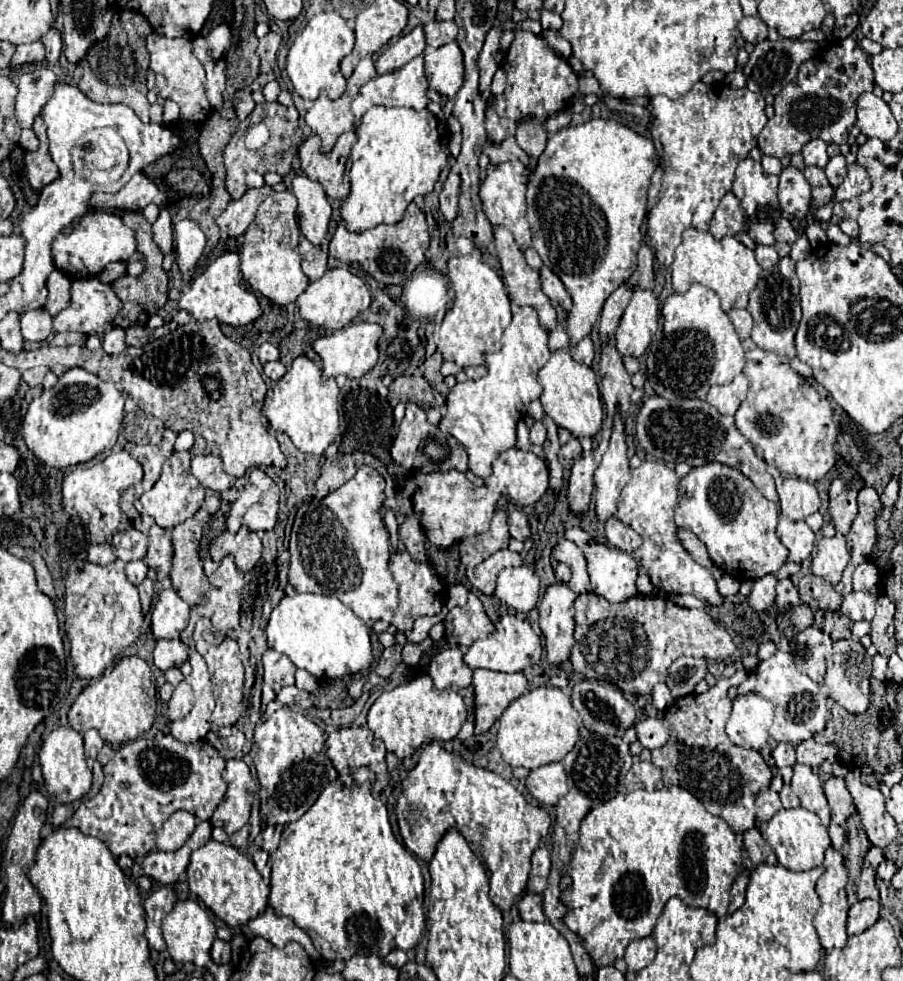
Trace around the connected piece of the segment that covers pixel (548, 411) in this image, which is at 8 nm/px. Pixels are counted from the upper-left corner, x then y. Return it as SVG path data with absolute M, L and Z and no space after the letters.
M559 349L551 353L551 359L541 367L537 375L543 393L539 397L545 415L549 415L559 427L571 431L577 439L579 437L593 437L603 423L603 403L597 389L597 377L591 367L577 363L567 349Z

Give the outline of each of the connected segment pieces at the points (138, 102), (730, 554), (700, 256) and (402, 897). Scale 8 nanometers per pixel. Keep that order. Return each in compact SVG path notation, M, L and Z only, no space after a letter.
M133 11L115 13L115 21L103 41L97 41L87 55L77 63L73 73L75 85L95 103L123 103L131 107L143 123L149 123L149 101L147 101L147 73L149 53L145 37L151 33L151 25L143 15Z
M707 463L691 469L679 483L675 525L691 529L709 551L713 563L737 581L753 581L775 573L787 559L787 547L775 535L779 505L767 501L741 471L723 463Z
M685 229L681 245L675 249L675 261L671 265L671 271L675 293L685 293L693 283L701 283L721 297L723 311L731 311L733 307L747 307L747 295L751 289L755 289L761 267L755 261L753 249L745 247L735 237L727 235L715 239L709 231Z
M369 769L337 777L299 821L287 825L273 853L269 905L279 917L291 917L329 961L347 961L353 955L385 957L393 949L407 951L426 932L419 863L397 843L387 807L373 799L372 789Z

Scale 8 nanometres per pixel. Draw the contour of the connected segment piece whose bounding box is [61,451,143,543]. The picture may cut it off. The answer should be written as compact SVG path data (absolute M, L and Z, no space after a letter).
M113 451L107 459L91 467L75 467L63 481L63 507L69 515L79 517L89 527L91 543L111 543L111 537L121 529L123 513L119 509L121 493L143 479L143 469L127 451Z

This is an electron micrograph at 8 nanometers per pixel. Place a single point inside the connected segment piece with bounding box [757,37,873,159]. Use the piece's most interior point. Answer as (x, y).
(811, 107)

